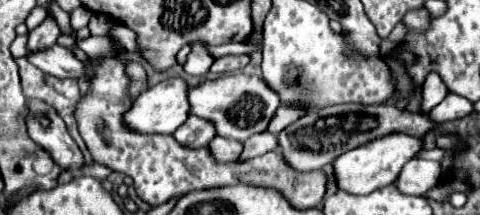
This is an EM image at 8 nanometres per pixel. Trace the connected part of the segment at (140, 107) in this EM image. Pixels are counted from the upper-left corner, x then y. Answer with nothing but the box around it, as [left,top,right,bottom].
[125,77,189,135]

